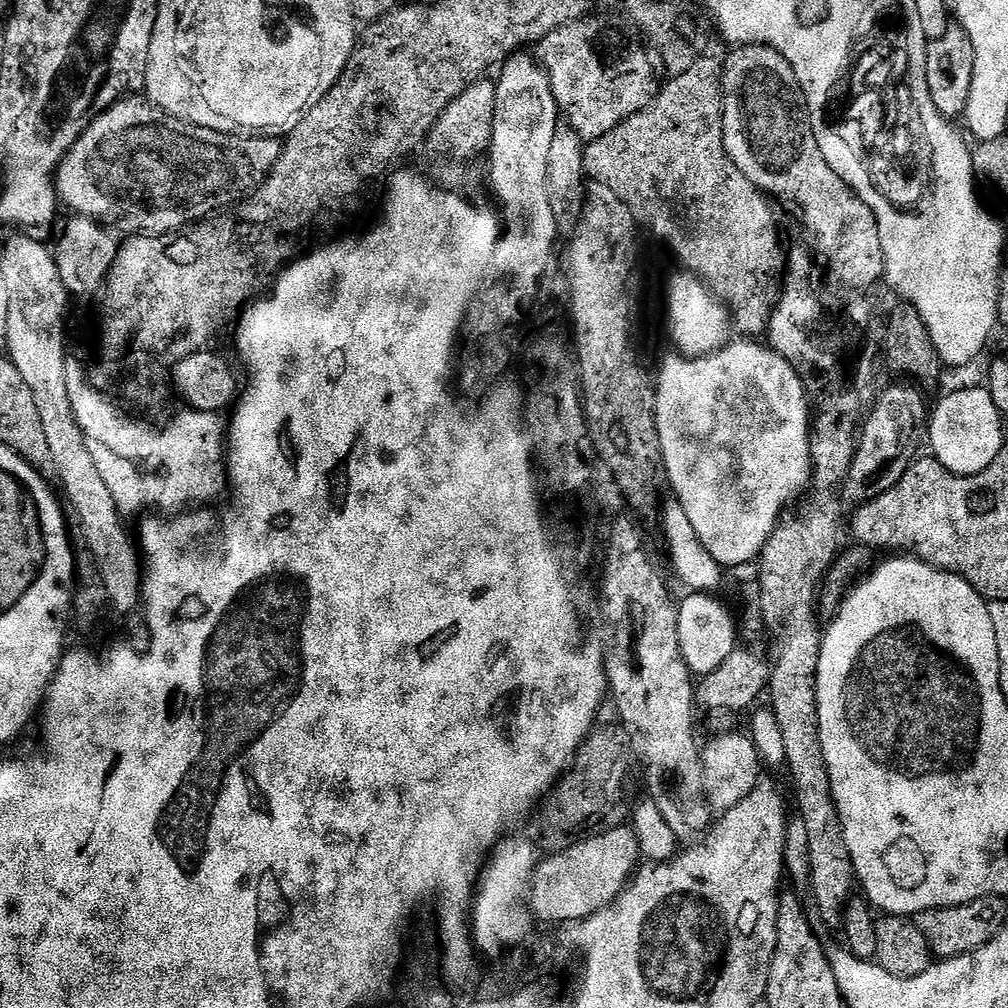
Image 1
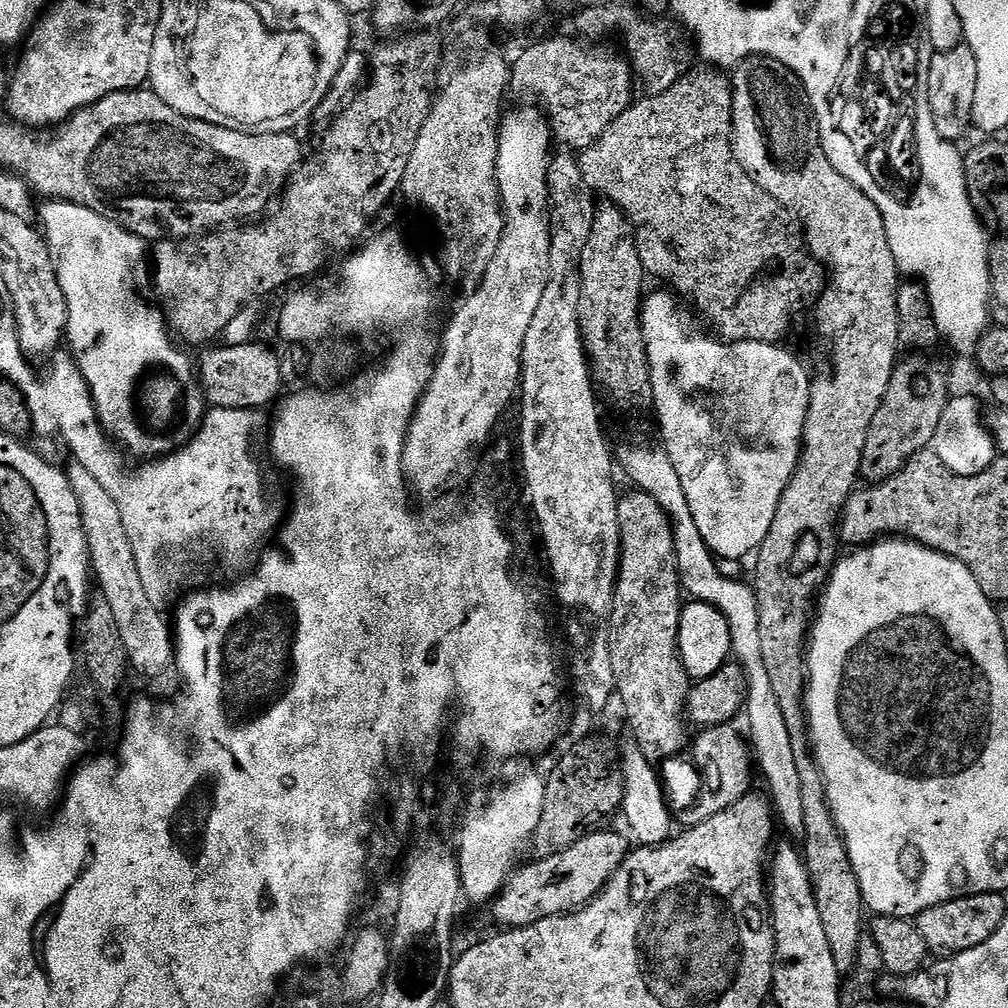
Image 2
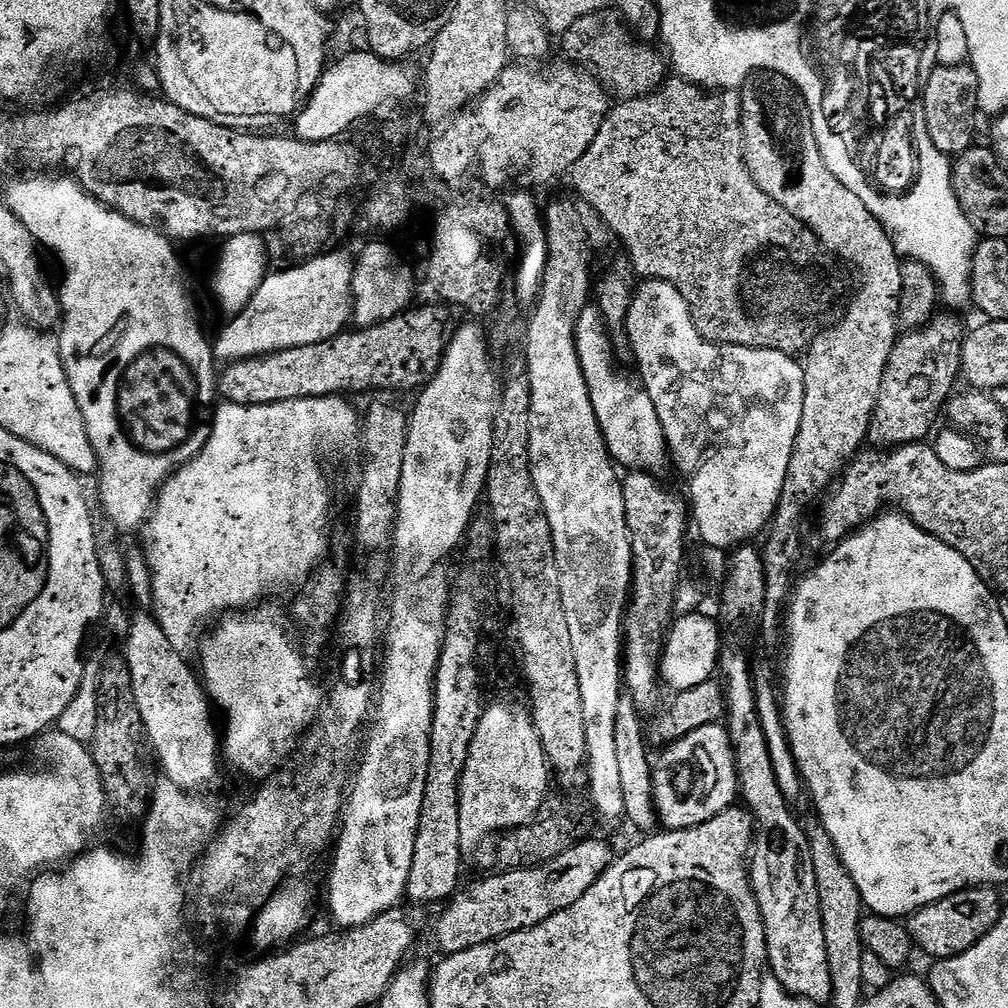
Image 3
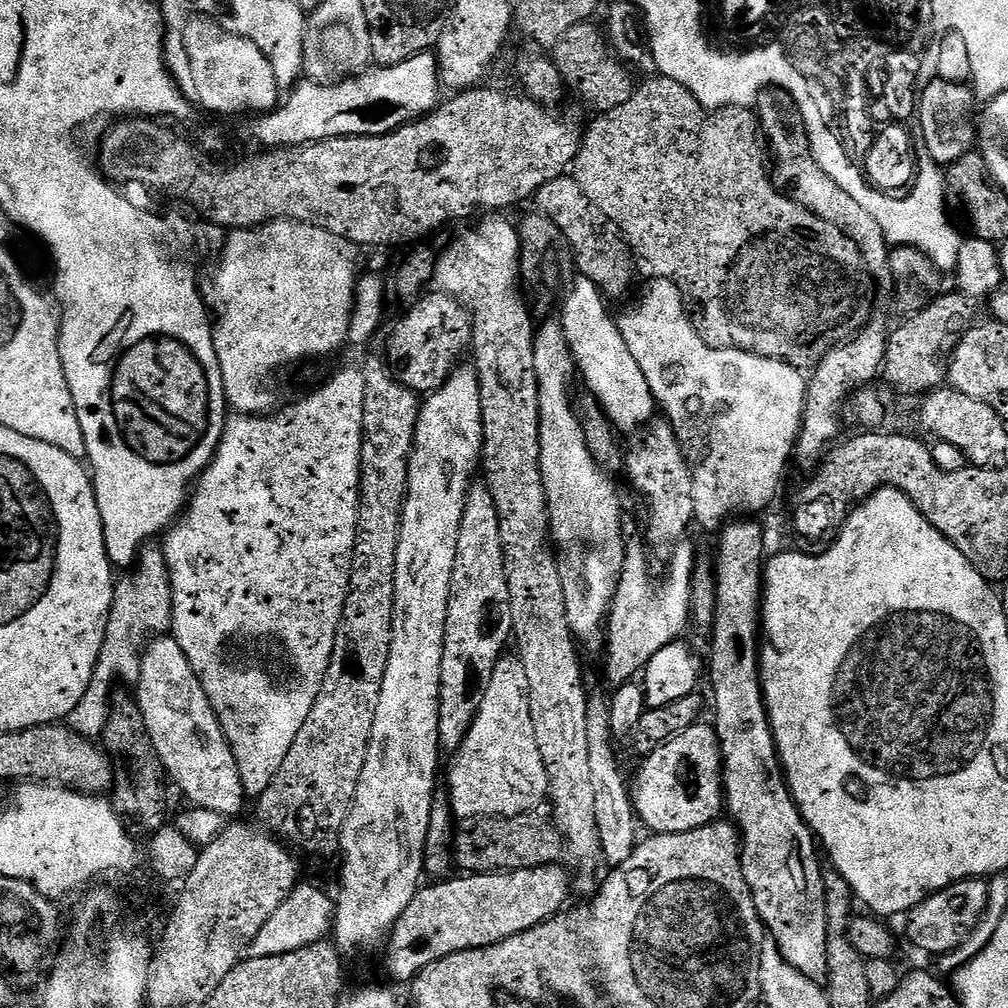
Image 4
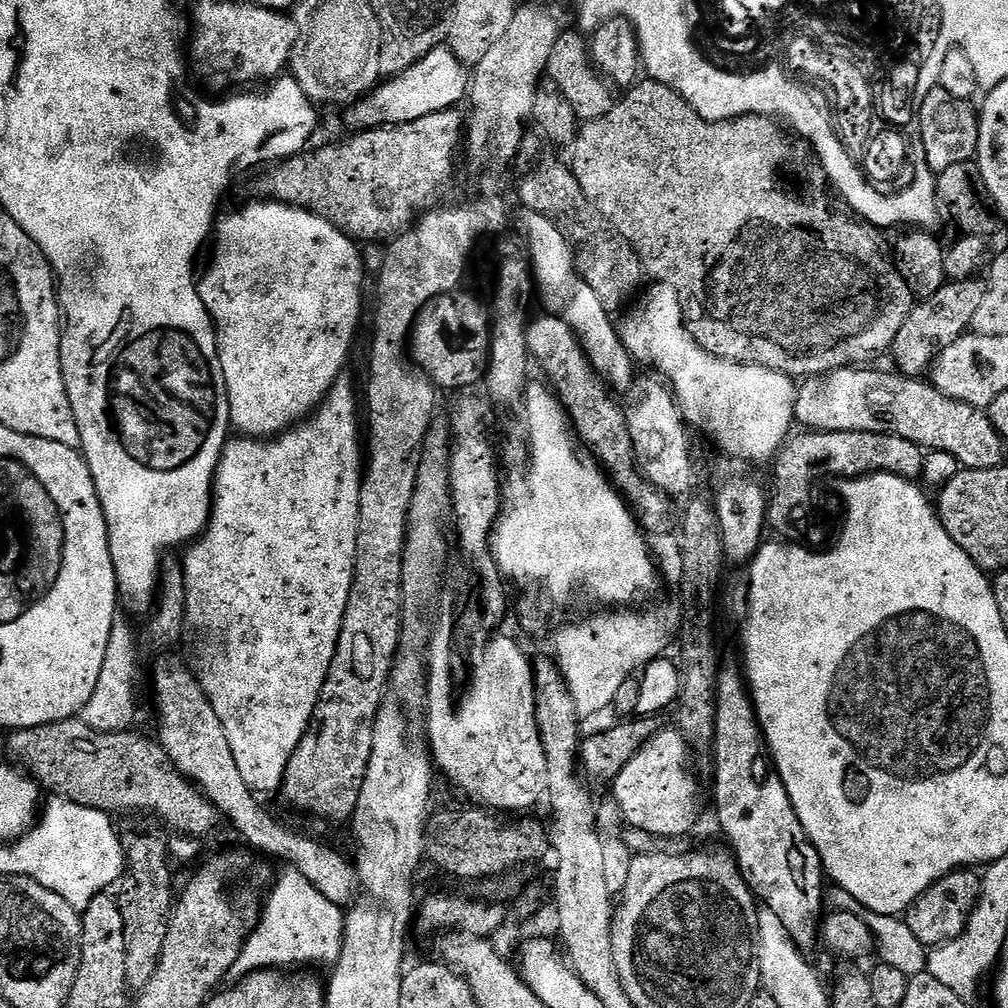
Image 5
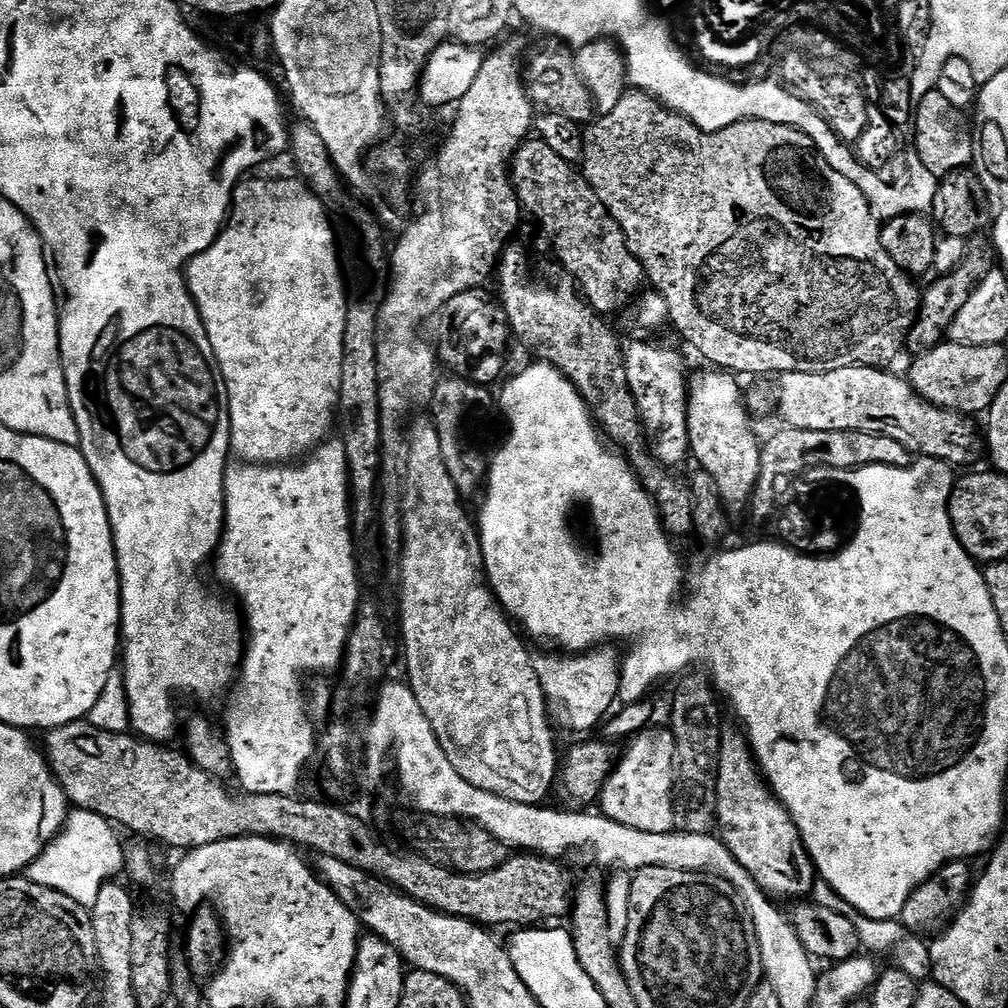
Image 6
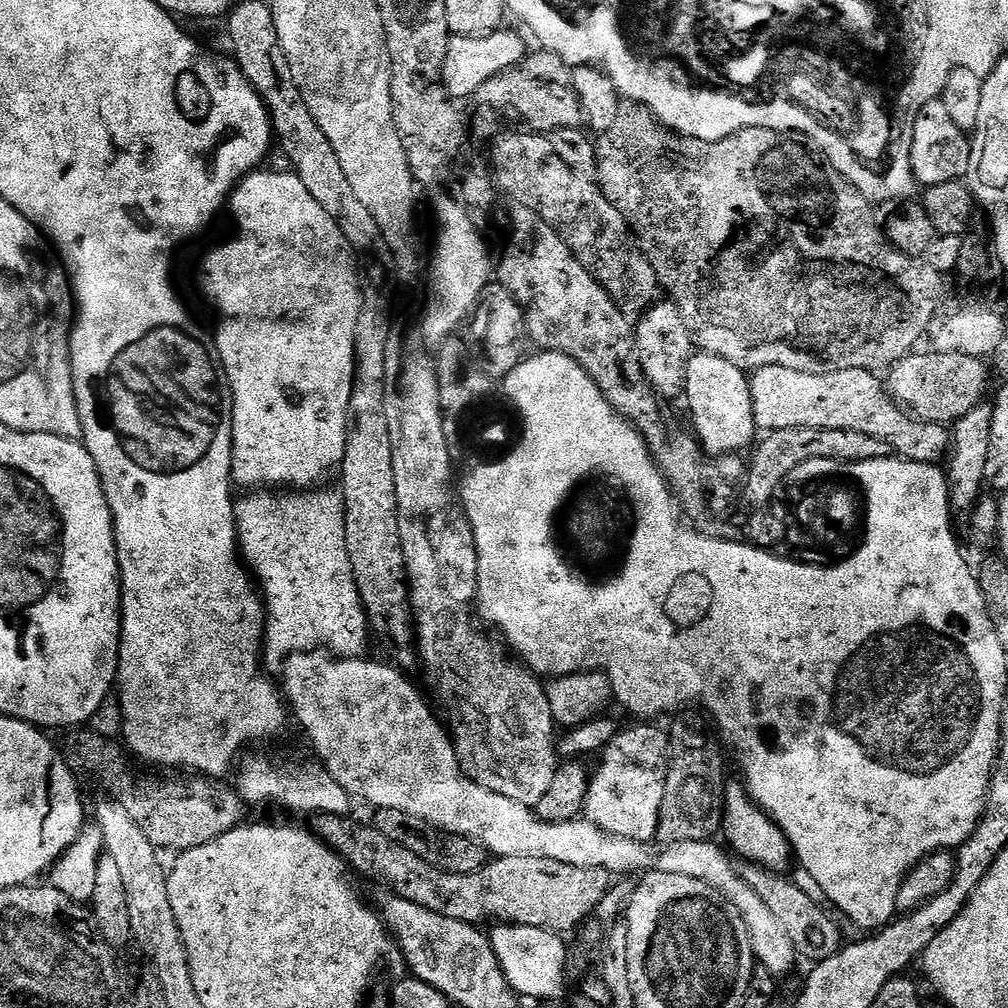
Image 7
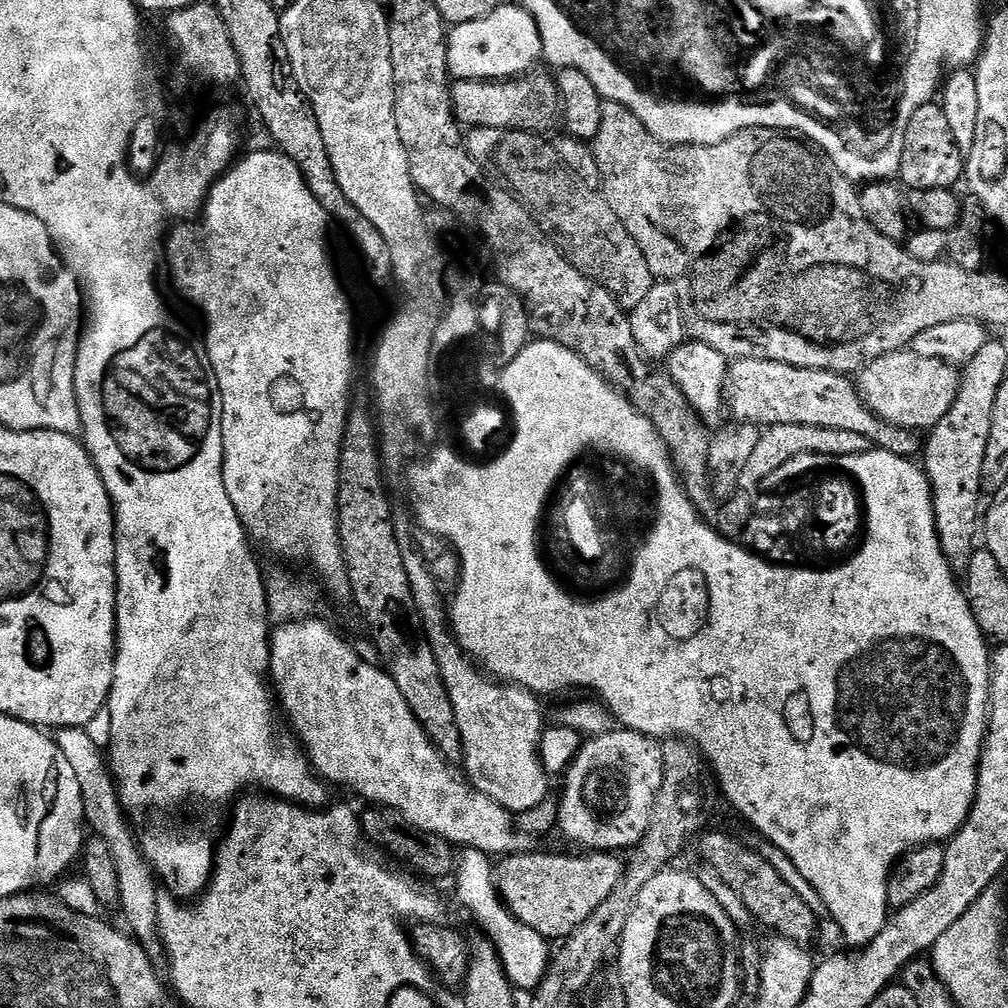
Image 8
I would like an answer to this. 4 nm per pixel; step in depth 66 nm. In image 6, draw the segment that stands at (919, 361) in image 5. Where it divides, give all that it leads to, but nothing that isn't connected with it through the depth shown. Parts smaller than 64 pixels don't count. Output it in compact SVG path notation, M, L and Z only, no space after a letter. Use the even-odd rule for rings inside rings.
M977 234L967 237L964 254L964 261L953 272L943 273L936 278L940 280L934 281L928 289L926 287L923 289L920 298L920 313L916 316L914 326L908 331L906 344L909 349L927 350L941 343L950 330L954 318L958 318L958 312L962 310L962 306L970 302L970 294L974 294L974 290L978 290L986 274L990 274L997 267L996 246L987 235Z

